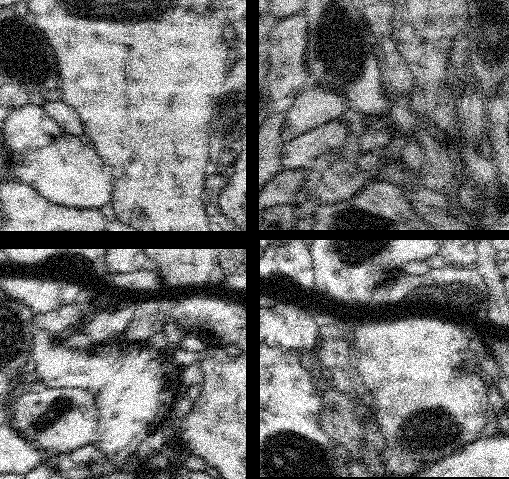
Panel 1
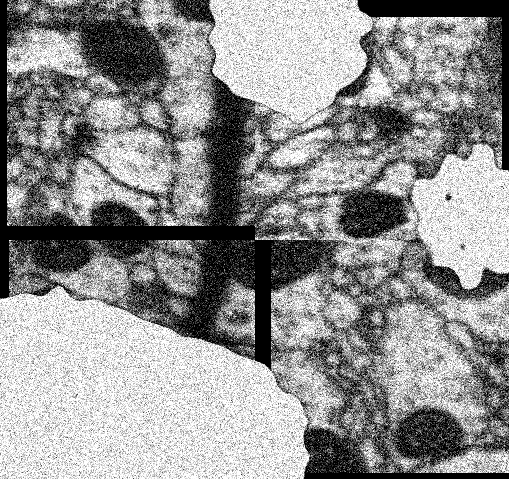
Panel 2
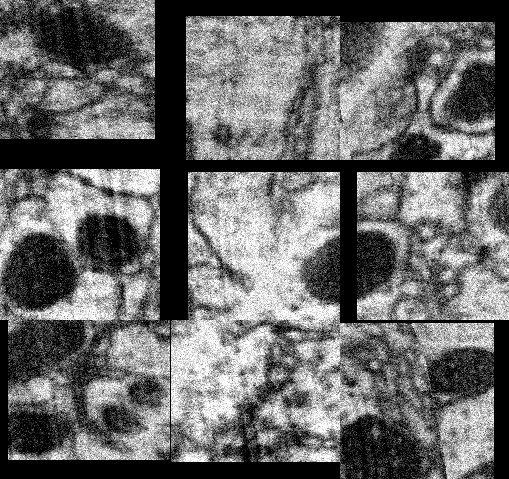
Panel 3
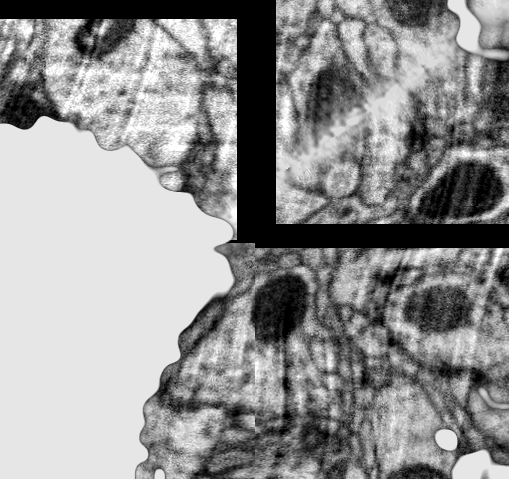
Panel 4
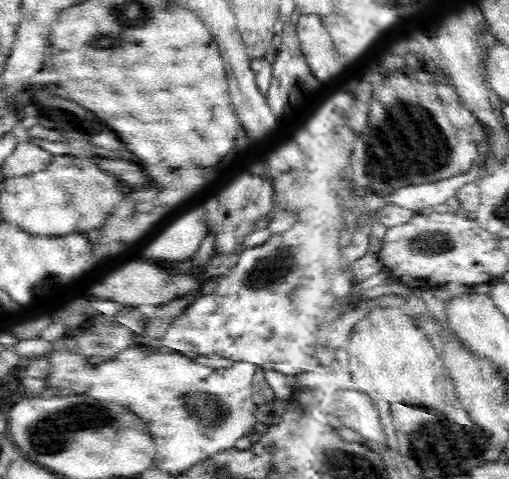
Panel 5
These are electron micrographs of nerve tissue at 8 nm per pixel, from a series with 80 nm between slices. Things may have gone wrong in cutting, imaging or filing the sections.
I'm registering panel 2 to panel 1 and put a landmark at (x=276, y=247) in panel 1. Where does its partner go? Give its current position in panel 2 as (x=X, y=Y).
(x=261, y=227)

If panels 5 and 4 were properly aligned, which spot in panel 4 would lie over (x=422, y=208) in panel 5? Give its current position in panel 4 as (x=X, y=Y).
(x=433, y=270)

